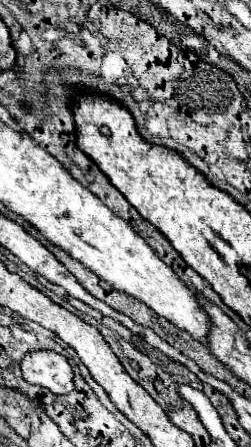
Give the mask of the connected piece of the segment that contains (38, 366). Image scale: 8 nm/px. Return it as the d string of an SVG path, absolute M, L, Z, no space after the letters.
M50 349L26 353L21 363L22 375L30 385L44 387L74 387L72 367L68 359Z

